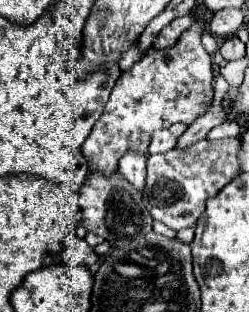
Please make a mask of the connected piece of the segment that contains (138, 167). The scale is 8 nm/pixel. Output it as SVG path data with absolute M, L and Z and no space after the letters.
M133 150L123 154L123 158L119 160L119 172L137 190L143 190L143 186L145 186L145 160L147 160L147 156L143 156L139 152L133 152Z

